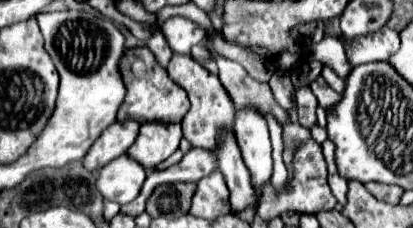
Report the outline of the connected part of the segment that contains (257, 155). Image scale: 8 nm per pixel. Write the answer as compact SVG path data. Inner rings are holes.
M252 108L236 112L234 134L242 150L246 168L250 170L254 190L260 196L262 186L272 178L272 148L266 120Z

